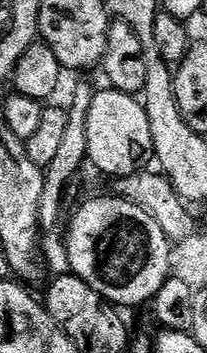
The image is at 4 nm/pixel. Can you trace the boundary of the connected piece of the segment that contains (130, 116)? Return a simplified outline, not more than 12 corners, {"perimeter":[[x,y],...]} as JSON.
{"perimeter":[[98,91],[87,117],[87,153],[109,177],[151,162],[145,106]]}

